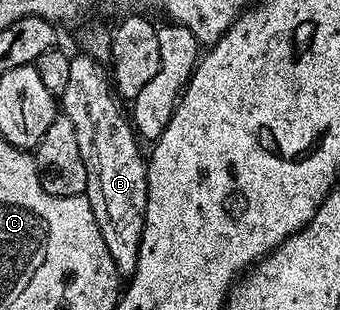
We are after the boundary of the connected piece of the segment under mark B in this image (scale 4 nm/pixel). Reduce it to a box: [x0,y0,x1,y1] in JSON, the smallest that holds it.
[59,54,146,274]

